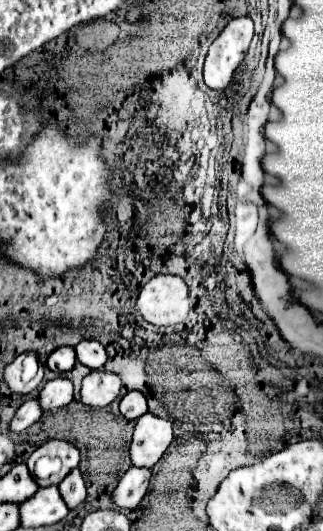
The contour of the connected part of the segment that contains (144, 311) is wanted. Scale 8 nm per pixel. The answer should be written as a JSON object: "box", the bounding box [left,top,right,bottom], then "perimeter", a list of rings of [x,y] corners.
{"box":[136,274,190,326],"perimeter":[[[158,274],[140,290],[136,308],[154,326],[178,324],[190,312],[188,284],[182,276]]]}

